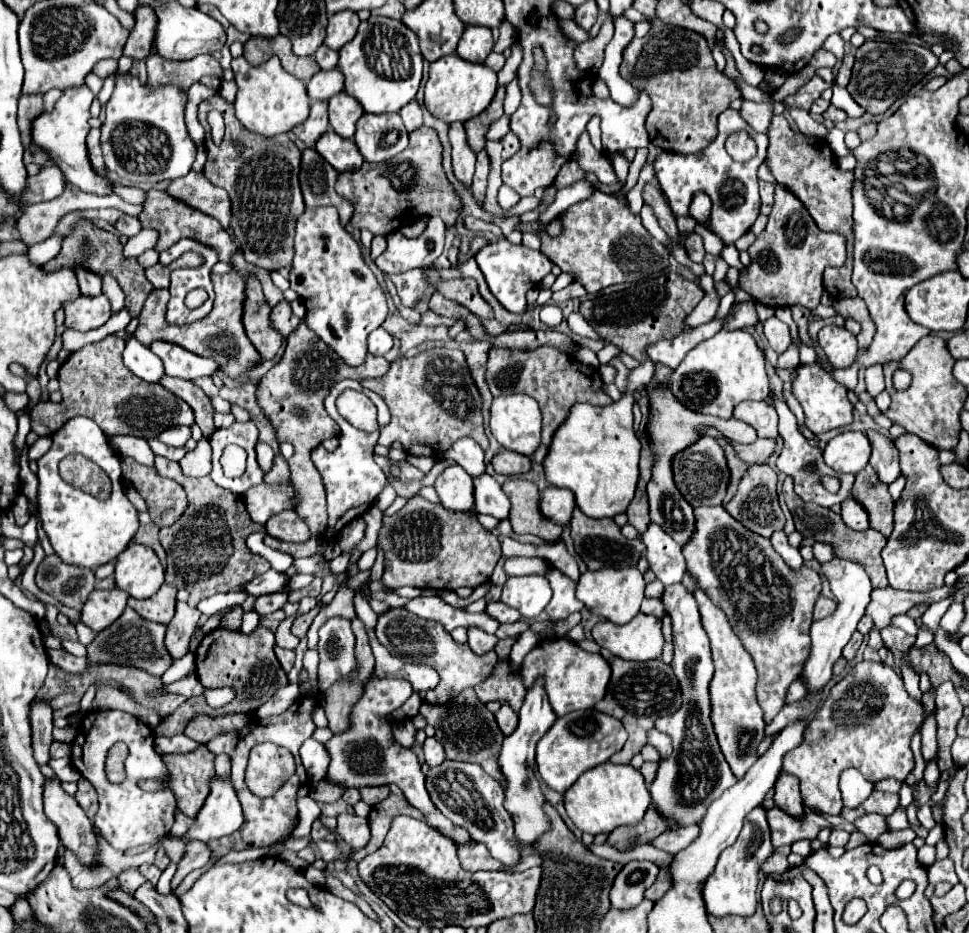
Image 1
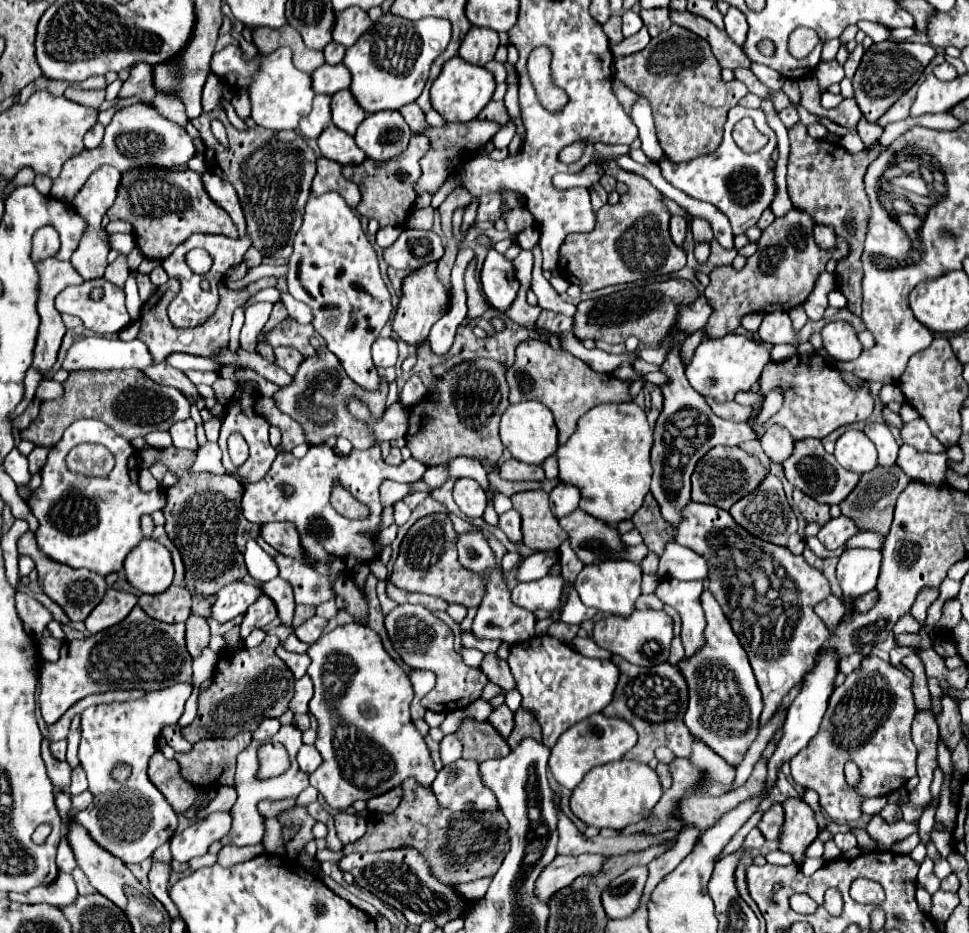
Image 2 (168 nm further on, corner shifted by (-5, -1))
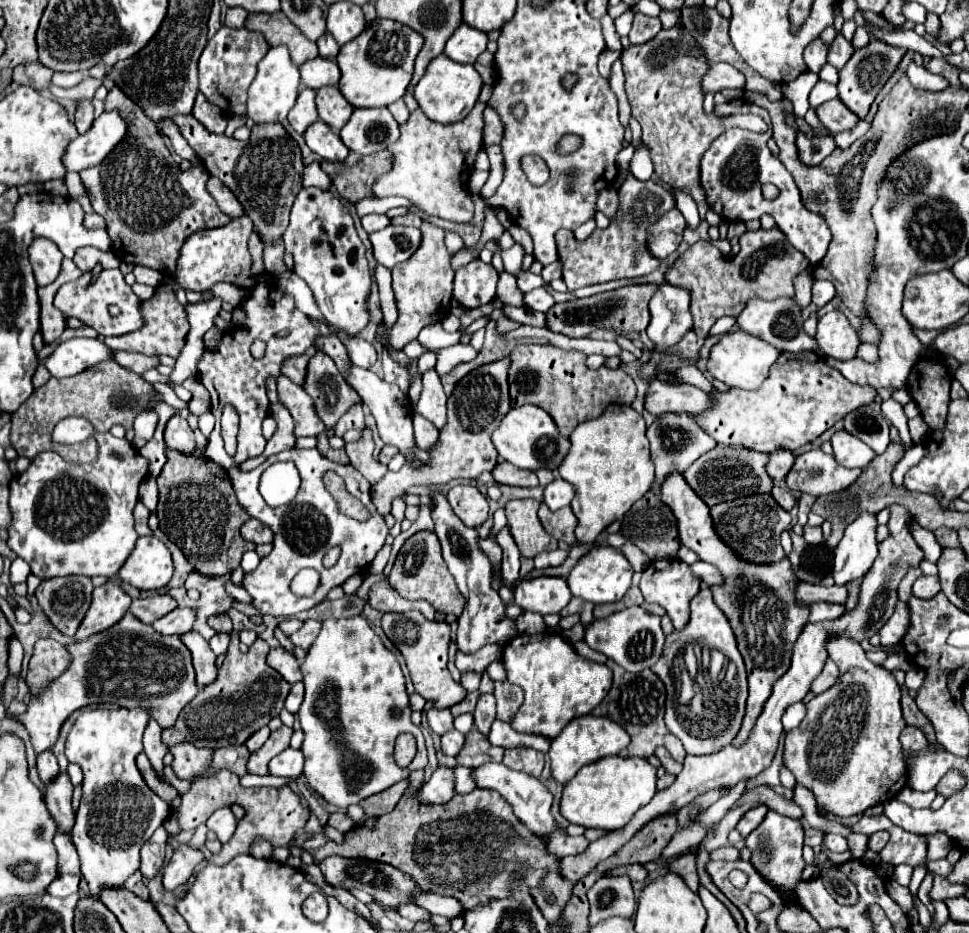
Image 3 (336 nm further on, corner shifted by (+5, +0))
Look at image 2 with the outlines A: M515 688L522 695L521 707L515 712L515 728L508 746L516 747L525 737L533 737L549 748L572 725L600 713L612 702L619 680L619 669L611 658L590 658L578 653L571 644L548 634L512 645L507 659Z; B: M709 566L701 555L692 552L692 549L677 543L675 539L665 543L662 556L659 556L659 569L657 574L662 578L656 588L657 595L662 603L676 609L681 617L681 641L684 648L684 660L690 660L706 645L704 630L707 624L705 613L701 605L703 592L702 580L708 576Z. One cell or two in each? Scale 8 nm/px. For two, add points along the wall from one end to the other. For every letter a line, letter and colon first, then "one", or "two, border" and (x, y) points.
A: two, border (521, 706), (527, 707), (535, 715), (540, 728), (541, 740)
B: two, border (662, 579), (664, 577), (671, 577), (680, 580), (701, 580)

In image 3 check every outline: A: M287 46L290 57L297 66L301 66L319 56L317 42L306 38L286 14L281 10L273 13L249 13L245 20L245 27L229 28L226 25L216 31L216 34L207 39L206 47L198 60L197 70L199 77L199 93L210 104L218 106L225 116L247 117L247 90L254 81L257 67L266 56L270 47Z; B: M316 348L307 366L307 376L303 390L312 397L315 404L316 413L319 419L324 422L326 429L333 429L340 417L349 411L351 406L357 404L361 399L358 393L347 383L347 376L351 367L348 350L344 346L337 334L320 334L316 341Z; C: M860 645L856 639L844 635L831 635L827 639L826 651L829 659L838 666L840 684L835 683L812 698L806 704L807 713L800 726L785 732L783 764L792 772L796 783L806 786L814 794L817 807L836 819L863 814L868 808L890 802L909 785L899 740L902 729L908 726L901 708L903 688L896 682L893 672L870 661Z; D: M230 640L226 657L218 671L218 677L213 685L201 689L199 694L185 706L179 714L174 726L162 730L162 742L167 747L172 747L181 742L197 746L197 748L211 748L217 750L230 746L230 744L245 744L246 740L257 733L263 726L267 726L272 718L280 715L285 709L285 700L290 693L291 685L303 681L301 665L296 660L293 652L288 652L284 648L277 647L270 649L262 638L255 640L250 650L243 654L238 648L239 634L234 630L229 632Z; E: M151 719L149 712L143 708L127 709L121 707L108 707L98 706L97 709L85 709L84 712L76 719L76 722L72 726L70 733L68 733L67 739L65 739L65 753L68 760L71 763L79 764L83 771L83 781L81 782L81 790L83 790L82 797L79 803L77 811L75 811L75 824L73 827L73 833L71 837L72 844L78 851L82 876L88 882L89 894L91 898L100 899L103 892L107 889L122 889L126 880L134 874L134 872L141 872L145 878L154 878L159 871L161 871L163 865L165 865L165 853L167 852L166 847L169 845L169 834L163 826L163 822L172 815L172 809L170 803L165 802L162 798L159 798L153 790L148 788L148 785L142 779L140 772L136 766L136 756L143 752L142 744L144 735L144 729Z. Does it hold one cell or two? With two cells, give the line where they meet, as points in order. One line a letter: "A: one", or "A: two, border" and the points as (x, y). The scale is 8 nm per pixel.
A: two, border (245, 26), (247, 29), (259, 31), (270, 46)
B: two, border (320, 351), (322, 350), (333, 360), (345, 379)
C: one
D: two, border (270, 649), (265, 661), (285, 681), (291, 684)
E: two, border (162, 826), (160, 825), (143, 842), (140, 848), (139, 870)

